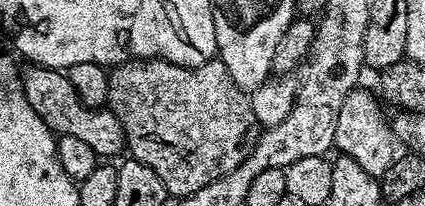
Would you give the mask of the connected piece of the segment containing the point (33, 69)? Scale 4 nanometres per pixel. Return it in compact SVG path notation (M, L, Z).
M33 64L21 72L23 94L27 94L27 102L31 102L31 110L47 122L47 126L58 137L70 136L80 138L95 150L99 158L120 157L126 151L126 140L123 126L108 107L88 108L79 98L75 86L71 86L68 75L56 68L44 68L41 64Z

